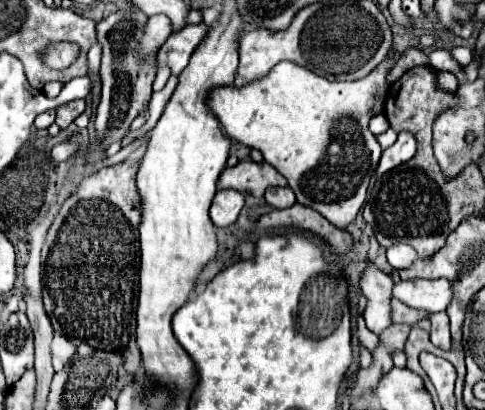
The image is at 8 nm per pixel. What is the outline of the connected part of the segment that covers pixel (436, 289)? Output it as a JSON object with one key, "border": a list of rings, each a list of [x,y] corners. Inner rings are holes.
{"border":[[[448,279],[400,281],[394,285],[394,297],[412,308],[438,313],[450,305],[454,287]]]}

